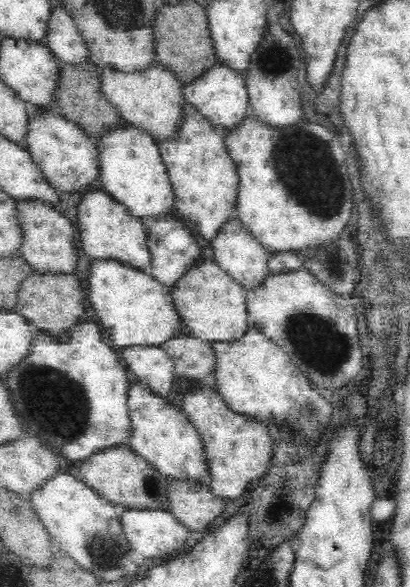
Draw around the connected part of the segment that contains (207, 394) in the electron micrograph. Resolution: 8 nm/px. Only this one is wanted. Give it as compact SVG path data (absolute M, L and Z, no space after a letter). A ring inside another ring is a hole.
M203 385L196 387L196 389L188 388L188 391L182 393L181 409L200 434L205 468L208 473L207 487L210 492L224 500L232 499L232 501L236 501L242 493L250 492L271 462L272 438L268 432L267 424L256 420L255 417L248 416L248 414L232 411L214 386Z

